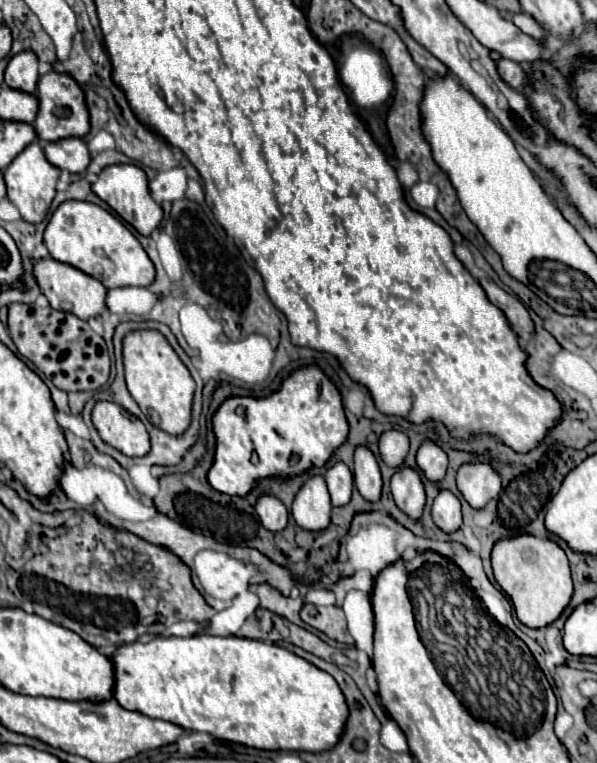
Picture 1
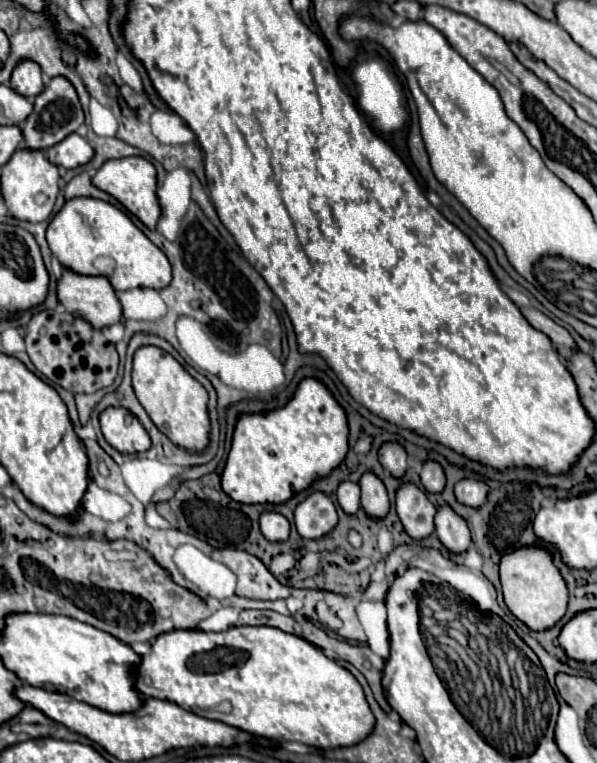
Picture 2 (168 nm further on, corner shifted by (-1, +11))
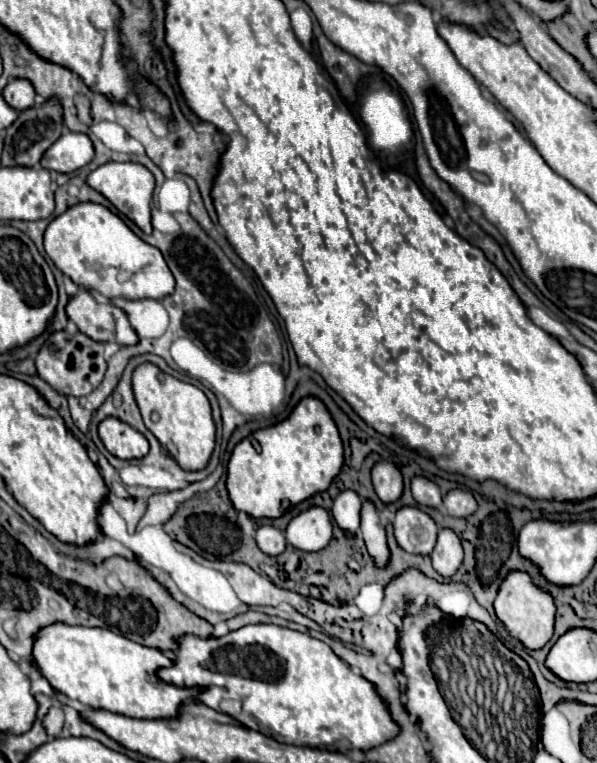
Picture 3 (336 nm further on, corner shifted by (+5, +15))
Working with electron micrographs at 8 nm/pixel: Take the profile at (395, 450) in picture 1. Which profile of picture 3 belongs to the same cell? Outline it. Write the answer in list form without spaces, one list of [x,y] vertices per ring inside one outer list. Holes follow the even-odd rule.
[[[378,462],[372,468],[372,484],[384,504],[392,504],[402,496],[402,474],[390,462]]]

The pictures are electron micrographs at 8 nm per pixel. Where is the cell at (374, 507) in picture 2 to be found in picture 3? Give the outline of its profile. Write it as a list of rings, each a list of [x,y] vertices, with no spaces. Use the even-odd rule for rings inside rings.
[[[364,500],[364,504],[362,504],[360,530],[362,530],[362,538],[366,542],[368,554],[372,556],[376,568],[386,568],[388,560],[390,560],[390,550],[386,544],[386,532],[384,532],[384,526],[380,524],[380,518],[378,518],[374,504],[368,500]]]

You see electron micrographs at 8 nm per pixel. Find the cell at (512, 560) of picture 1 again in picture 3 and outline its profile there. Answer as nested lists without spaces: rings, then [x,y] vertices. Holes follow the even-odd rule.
[[[514,570],[506,576],[506,580],[498,590],[494,610],[498,620],[506,626],[508,634],[520,640],[528,650],[540,650],[554,634],[554,614],[556,614],[554,600],[550,594],[536,588],[526,572]]]

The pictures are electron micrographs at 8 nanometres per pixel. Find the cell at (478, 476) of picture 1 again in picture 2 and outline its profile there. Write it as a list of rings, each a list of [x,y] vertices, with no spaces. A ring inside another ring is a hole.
[[[464,478],[454,486],[454,494],[456,494],[458,502],[472,506],[472,508],[478,508],[486,502],[488,490],[490,490],[488,484],[482,480],[476,480],[476,478]]]

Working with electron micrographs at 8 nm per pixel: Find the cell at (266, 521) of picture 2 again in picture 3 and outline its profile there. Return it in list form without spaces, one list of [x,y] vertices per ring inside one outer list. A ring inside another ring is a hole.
[[[260,526],[256,532],[256,544],[264,554],[280,556],[286,548],[286,538],[280,530],[276,530],[272,526]]]

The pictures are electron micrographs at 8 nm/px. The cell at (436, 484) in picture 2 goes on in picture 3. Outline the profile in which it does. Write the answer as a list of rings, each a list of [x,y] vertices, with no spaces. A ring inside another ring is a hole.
[[[416,476],[412,480],[412,496],[420,506],[428,506],[428,508],[436,508],[436,510],[442,508],[440,488],[422,476]]]

